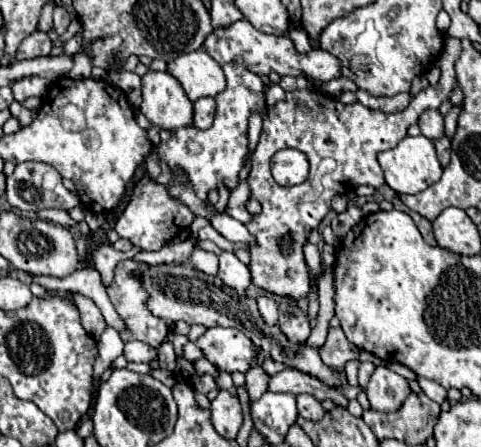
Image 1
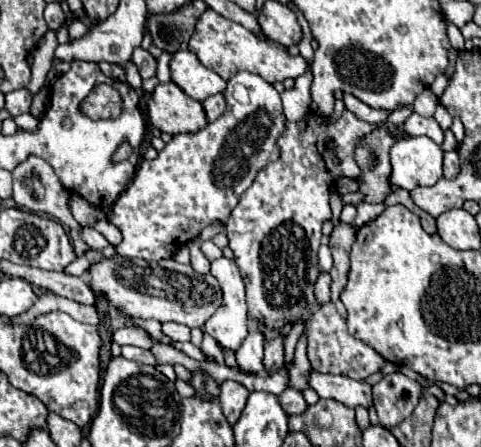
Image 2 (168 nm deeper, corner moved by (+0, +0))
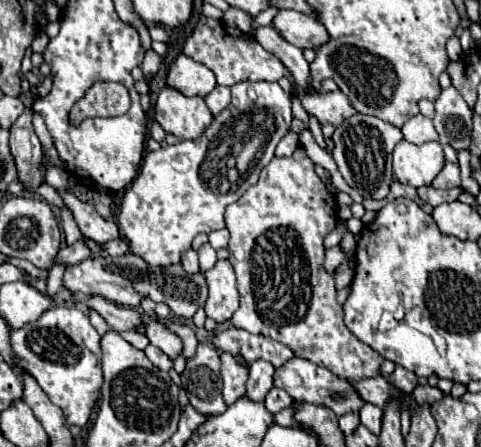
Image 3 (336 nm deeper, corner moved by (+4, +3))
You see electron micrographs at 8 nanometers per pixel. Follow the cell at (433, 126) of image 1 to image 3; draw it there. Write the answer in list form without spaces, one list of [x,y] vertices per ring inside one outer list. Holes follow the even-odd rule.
[[[423,115],[411,117],[411,119],[401,127],[401,131],[403,131],[403,137],[405,137],[407,141],[417,143],[417,145],[421,145],[421,143],[425,143],[425,141],[439,141],[439,135],[437,135],[437,131],[435,131],[435,127],[433,127],[433,121],[431,121],[429,117],[423,117]]]

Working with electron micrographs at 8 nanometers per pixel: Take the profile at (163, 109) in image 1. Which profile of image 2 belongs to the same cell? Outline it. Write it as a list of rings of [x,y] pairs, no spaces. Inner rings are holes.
[[[159,84],[149,102],[147,114],[155,128],[175,134],[193,134],[207,126],[207,116],[201,102],[191,100],[177,84]]]

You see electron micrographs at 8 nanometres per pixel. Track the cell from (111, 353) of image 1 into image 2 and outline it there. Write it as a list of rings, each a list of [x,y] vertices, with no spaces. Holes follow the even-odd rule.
[[[125,326],[121,330],[117,330],[113,334],[113,340],[117,344],[133,344],[133,346],[139,346],[139,348],[151,348],[155,342],[153,338],[149,336],[149,332],[145,328],[139,328],[139,326]]]

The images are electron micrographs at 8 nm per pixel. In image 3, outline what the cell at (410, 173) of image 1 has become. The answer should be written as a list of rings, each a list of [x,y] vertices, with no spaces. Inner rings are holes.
[[[399,141],[393,151],[393,173],[403,185],[423,187],[429,185],[445,165],[445,155],[441,143],[413,145],[409,141]]]

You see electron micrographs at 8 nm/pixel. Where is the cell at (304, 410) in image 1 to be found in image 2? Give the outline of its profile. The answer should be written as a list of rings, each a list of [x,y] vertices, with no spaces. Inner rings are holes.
[[[285,388],[277,398],[279,398],[279,402],[281,402],[281,408],[283,408],[287,414],[301,414],[301,412],[305,412],[305,408],[307,408],[307,402],[305,402],[303,394],[297,392],[297,390],[293,390],[293,388]]]

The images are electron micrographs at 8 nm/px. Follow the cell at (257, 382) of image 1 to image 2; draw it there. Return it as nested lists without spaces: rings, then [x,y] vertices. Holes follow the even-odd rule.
[[[253,332],[245,338],[241,348],[235,352],[235,358],[237,358],[237,364],[241,366],[241,370],[245,370],[245,372],[263,370],[263,364],[261,364],[263,344],[265,344],[263,332]]]

